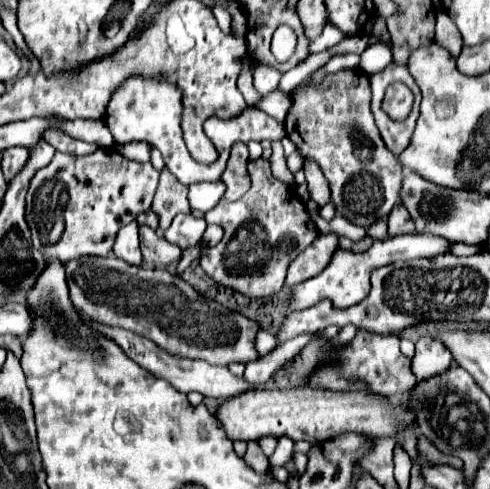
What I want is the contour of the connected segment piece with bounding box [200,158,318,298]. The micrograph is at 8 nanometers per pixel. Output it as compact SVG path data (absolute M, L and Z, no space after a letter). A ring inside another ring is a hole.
M264 158L258 160L248 160L248 176L250 176L250 190L236 202L226 202L222 200L214 210L206 212L204 220L208 224L218 224L224 228L224 238L220 240L218 246L214 246L212 250L208 250L202 258L200 258L200 266L204 268L204 272L216 280L216 282L232 282L232 288L254 296L254 298L262 298L262 296L270 296L274 292L278 292L284 286L284 278L286 278L286 270L290 266L290 262L304 250L308 248L314 238L318 236L318 230L304 206L304 202L290 190L288 184L276 180L272 176L270 170L270 162ZM244 222L258 222L264 230L266 230L266 248L268 248L268 260L260 262L254 268L246 268L246 264L240 260L240 252L238 252L238 238L244 238Z

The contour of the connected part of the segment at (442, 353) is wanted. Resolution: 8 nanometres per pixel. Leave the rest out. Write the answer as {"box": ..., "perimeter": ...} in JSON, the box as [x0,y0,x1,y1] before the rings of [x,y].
{"box":[412,336,452,378],"perimeter":[[[422,336],[416,342],[416,354],[412,358],[412,372],[416,378],[428,378],[444,372],[452,362],[452,354],[444,344],[432,336]]]}

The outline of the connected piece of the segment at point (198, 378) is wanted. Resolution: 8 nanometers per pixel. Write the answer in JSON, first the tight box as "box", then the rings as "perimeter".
{"box":[92,324,258,400],"perimeter":[[[92,324],[96,330],[100,330],[102,334],[106,334],[108,338],[112,338],[130,360],[134,360],[136,364],[140,364],[142,368],[146,368],[148,372],[152,372],[154,376],[160,376],[164,380],[168,380],[178,392],[200,392],[206,398],[214,398],[214,400],[230,400],[230,396],[240,396],[252,388],[258,388],[250,382],[246,382],[244,378],[232,376],[228,372],[226,366],[212,366],[206,364],[204,360],[188,360],[188,358],[174,358],[170,354],[166,354],[164,350],[160,350],[154,342],[130,332],[130,330],[122,330],[122,328],[108,328],[108,326],[100,326],[100,324]]]}

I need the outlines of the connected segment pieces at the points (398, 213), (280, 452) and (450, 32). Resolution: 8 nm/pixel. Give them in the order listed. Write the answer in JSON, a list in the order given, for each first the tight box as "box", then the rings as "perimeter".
[{"box":[388,204,414,236],"perimeter":[[[396,204],[396,208],[392,208],[390,218],[388,218],[388,234],[398,236],[398,234],[412,234],[412,232],[414,232],[412,218],[404,210],[404,206]]]},{"box":[270,436,294,466],"perimeter":[[[280,436],[278,438],[278,446],[276,446],[276,450],[274,450],[274,456],[270,458],[270,464],[272,466],[284,466],[286,462],[290,462],[290,458],[292,458],[292,446],[294,446],[294,442],[292,440],[288,440],[288,436]]]},{"box":[434,9,462,58],"perimeter":[[[443,9],[436,10],[436,24],[434,39],[436,44],[444,46],[454,58],[460,54],[462,48],[462,40],[460,40],[460,32],[456,28],[456,24],[452,24],[452,20],[448,18],[448,14]]]}]

